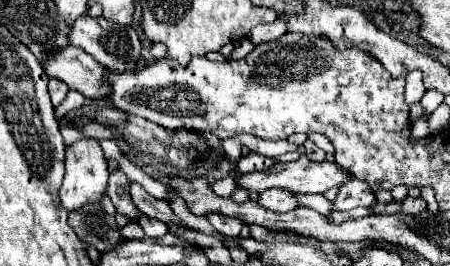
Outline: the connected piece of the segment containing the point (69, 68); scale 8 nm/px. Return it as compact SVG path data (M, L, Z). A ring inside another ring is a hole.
M70 45L46 57L44 71L50 77L64 81L70 89L80 91L88 99L102 101L102 95L106 95L106 83L102 83L102 75L106 75L106 69L80 47Z

